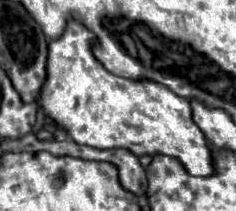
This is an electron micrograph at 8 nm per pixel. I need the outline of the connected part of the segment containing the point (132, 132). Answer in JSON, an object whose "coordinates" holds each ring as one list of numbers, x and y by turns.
{"coordinates":[[79,21,67,23,67,31,59,39,49,41,47,47,47,79,41,87,41,109,47,117,57,121,75,143,91,145,95,149,129,149,137,157,141,155,155,155,163,153,169,157,179,159,191,175,211,175,213,173,213,159,209,151,209,143,201,129,191,119,191,105,187,99,175,95,169,87,149,79,127,79,111,75,93,55,91,47,95,43,95,35,87,31]]}

